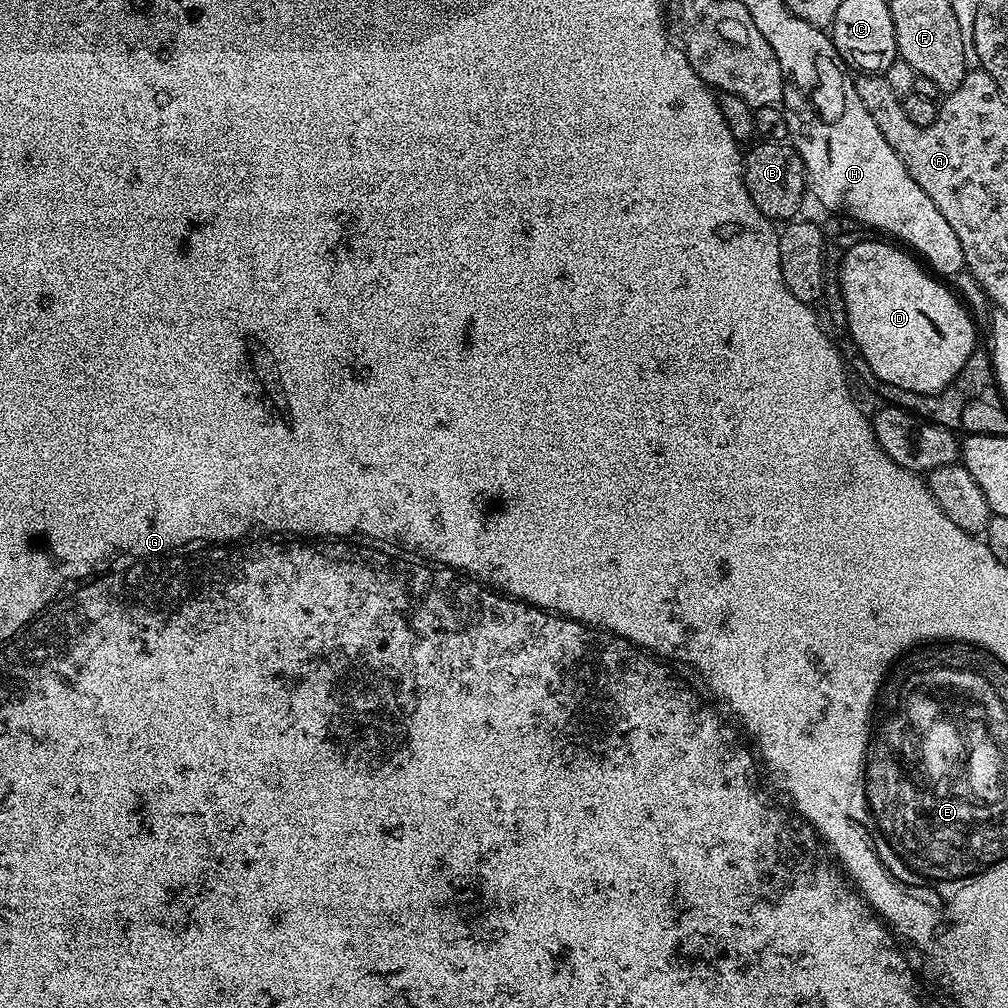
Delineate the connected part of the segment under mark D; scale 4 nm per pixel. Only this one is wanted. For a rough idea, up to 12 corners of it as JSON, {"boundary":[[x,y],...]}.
{"boundary":[[855,241],[838,295],[864,364],[936,396],[977,351],[911,251]]}

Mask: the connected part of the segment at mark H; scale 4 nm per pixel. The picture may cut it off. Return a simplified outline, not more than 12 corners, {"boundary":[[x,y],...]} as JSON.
{"boundary":[[780,16],[811,195],[922,258],[962,242],[870,118],[831,35]]}

